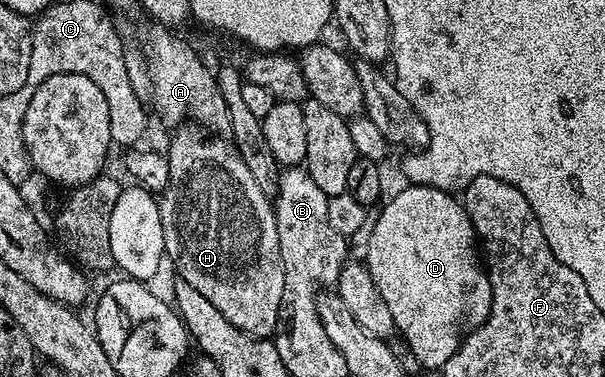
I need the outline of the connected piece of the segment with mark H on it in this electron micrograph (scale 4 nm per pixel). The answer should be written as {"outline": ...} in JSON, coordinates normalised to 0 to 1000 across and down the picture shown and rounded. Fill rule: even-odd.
{"outline":[[[309,332],[291,334],[283,382],[273,390],[279,480],[261,533],[274,684],[289,695],[294,737],[319,756],[332,788],[349,801],[352,820],[369,833],[379,862],[392,862],[392,873],[420,899],[448,899],[464,865],[471,777],[471,714],[458,629],[455,552],[374,366],[344,363],[334,345],[321,345],[314,347]]]}

